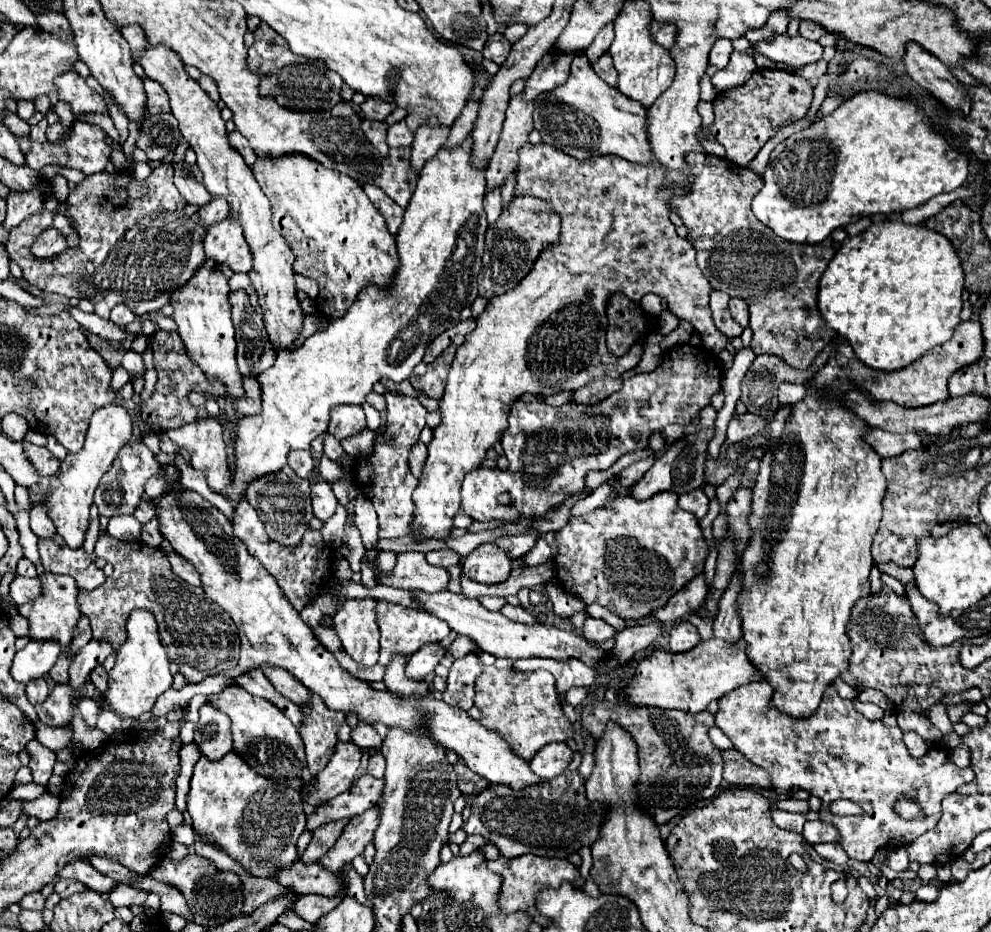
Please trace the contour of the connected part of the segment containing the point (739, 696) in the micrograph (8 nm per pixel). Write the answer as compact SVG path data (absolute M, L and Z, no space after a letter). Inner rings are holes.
M764 680L764 682L752 682L752 684L746 684L746 686L742 686L742 688L736 688L734 692L730 692L730 694L726 694L722 700L718 700L720 702L720 710L718 710L718 714L716 714L716 726L734 742L734 746L752 762L752 764L756 764L756 766L760 766L760 768L764 768L766 772L768 772L768 776L770 776L770 768L782 768L782 774L778 774L778 770L776 770L776 776L774 776L774 790L782 790L784 792L784 786L780 788L780 778L784 780L784 778L790 778L790 782L794 780L794 784L800 788L800 790L806 790L808 794L812 794L812 796L818 796L820 800L822 800L822 808L818 810L818 814L820 814L820 820L824 820L824 822L828 822L828 824L832 824L832 826L836 826L838 828L838 832L840 832L840 846L846 850L846 854L850 856L850 858L856 858L856 860L862 860L862 862L868 862L868 860L872 860L872 856L876 854L876 850L880 850L880 848L884 848L884 850L896 850L896 848L902 848L902 846L906 846L906 844L910 844L912 840L916 840L918 836L922 836L924 832L928 832L928 830L932 830L932 828L936 828L936 824L938 824L938 820L940 820L940 816L942 816L942 808L940 808L940 804L942 804L942 800L948 796L948 794L952 794L960 784L966 784L966 782L970 782L970 780L974 780L974 770L972 768L968 768L968 770L960 770L958 766L954 766L952 762L950 762L950 756L948 756L948 750L946 748L942 748L942 746L932 746L922 758L912 758L910 754L908 754L908 750L906 750L906 746L904 746L904 742L902 742L902 730L898 728L898 726L894 726L894 728L890 728L890 726L884 726L882 724L882 720L868 720L868 718L864 718L856 708L854 708L854 704L852 704L852 700L844 700L844 698L840 698L838 696L838 692L836 692L836 688L830 684L828 688L826 688L826 692L824 692L824 696L822 696L822 702L820 702L820 706L816 708L816 712L812 712L808 718L792 718L792 716L788 716L788 714L784 714L784 712L780 712L778 708L774 708L770 702L772 702L772 694L774 694L774 688ZM784 768L790 768L790 772L786 774L784 772ZM900 796L910 796L910 798L916 798L916 802L920 802L920 806L922 806L922 810L924 810L924 818L920 818L920 820L902 820L902 818L898 818L896 814L894 814L894 802L900 798ZM838 798L848 798L848 800L852 800L852 802L858 802L862 808L864 808L864 814L862 816L834 816L834 814L830 814L828 812L828 806L830 806L830 802L834 802L834 800L838 800Z

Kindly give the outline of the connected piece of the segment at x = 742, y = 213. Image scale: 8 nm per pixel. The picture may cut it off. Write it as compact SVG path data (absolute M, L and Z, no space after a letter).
M690 152L685 160L687 169L668 170L665 183L666 186L679 185L679 180L690 184L690 192L682 198L672 198L672 206L676 208L678 216L682 218L684 226L690 230L688 240L692 242L694 250L698 252L698 266L702 274L710 280L712 288L724 290L730 296L740 296L744 300L750 300L750 316L752 316L752 350L754 354L774 354L782 358L786 364L792 368L808 370L814 362L814 358L824 350L826 344L830 344L838 334L826 326L826 322L820 316L818 310L818 286L820 286L820 276L824 274L828 262L834 258L834 248L832 240L826 238L822 244L786 244L784 240L774 238L774 232L766 228L758 218L752 216L750 202L760 192L764 186L762 176L754 174L748 168L742 168L738 164L729 165L727 174L717 172L718 168L714 164L732 164L730 160L722 160L718 156L706 154L706 152Z

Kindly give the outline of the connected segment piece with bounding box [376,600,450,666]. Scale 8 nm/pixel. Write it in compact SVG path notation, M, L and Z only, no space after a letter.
M380 600L376 608L376 618L380 626L380 660L378 664L386 666L396 654L414 654L422 644L426 642L440 642L450 634L450 626L444 620L438 620L438 616L422 612L422 610L410 610L402 608L398 604L390 604Z

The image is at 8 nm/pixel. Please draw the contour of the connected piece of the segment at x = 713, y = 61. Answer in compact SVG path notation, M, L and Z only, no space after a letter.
M720 38L720 40L714 44L712 52L710 52L710 64L708 64L706 74L712 76L714 72L722 70L722 68L728 64L730 54L732 54L732 42L726 40L726 38Z

